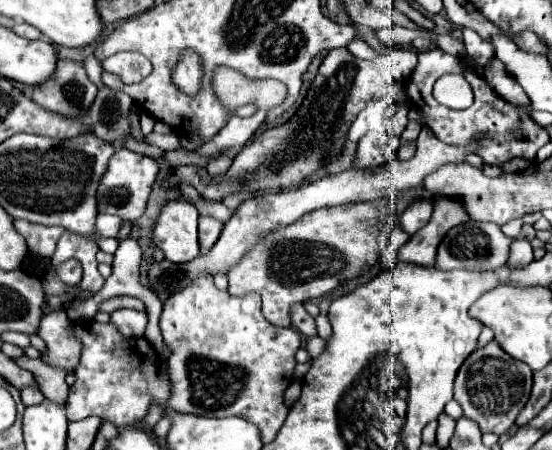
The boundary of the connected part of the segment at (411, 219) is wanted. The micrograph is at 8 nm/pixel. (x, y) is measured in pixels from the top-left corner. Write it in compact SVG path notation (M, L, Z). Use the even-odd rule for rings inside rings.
M415 201L401 213L401 225L409 235L413 235L429 223L431 213L433 213L433 205L429 205L427 201Z

